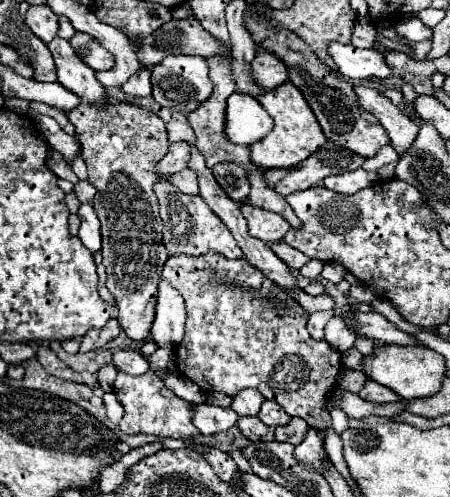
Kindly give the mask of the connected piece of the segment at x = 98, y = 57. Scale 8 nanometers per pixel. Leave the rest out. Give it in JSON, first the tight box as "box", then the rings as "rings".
{"box":[70,33,114,71],"rings":[[[76,33],[76,35],[70,39],[70,45],[72,45],[72,49],[76,51],[76,55],[78,55],[86,65],[90,65],[94,71],[112,69],[112,65],[114,65],[112,53],[108,53],[108,51],[106,51],[94,37],[90,37],[88,33]]]}

